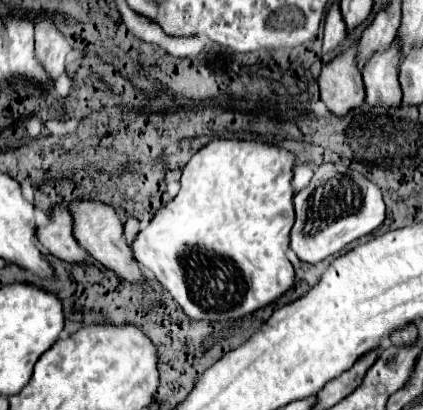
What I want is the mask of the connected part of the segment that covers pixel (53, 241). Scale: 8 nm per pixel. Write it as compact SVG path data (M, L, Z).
M64 206L52 208L48 222L36 230L36 238L50 254L58 256L60 260L82 264L86 258L84 248L80 248L72 234L72 216Z

